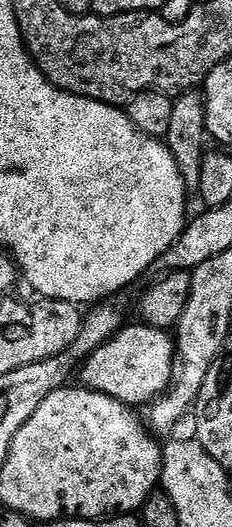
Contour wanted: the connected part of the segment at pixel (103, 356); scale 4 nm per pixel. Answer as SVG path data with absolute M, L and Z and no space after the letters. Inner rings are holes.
M126 324L85 361L80 367L79 378L88 389L111 396L128 406L145 408L173 385L178 366L175 338L170 331L144 324Z

